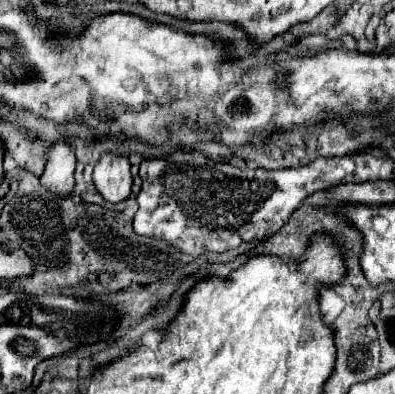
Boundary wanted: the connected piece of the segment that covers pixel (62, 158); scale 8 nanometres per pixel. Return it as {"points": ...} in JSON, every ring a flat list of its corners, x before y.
{"points":[[56,142,47,153,45,181,40,181,41,185,56,196,70,196,74,190,74,168,76,158,70,144]]}

